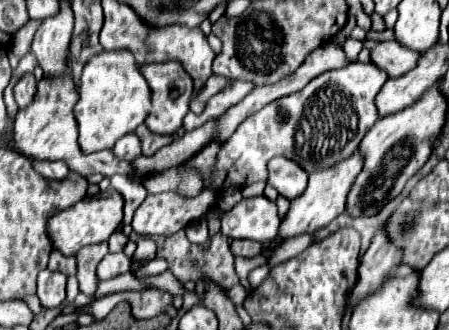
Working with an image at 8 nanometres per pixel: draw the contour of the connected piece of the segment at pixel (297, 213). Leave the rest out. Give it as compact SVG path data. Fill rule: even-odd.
M356 152L354 156L350 156L344 162L338 162L332 168L312 172L310 180L308 180L308 188L304 190L304 194L300 194L298 198L290 200L290 210L282 218L280 228L278 228L278 238L288 240L288 238L300 236L300 234L314 234L314 232L322 230L324 226L328 226L336 216L340 216L344 212L346 194L348 194L354 178L358 176L360 170L362 170L362 158Z

